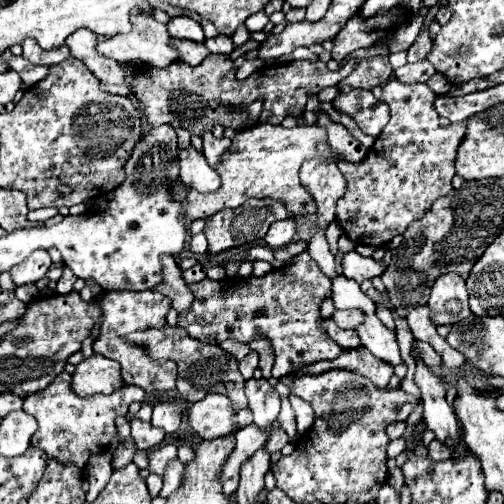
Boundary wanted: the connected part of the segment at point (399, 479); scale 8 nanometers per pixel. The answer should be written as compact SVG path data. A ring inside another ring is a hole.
M392 468L390 472L388 472L388 486L392 486L398 494L400 494L400 488L404 486L404 476L402 476L402 470L400 468Z

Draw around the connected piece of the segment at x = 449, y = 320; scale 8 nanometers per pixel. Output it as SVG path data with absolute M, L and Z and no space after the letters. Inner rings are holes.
M454 272L438 276L428 298L428 308L430 320L436 326L454 324L462 318L468 318L472 312L468 308L466 282Z

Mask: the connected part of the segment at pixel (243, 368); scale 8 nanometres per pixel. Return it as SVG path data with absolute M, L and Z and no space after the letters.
M250 352L246 358L240 360L240 372L242 372L242 376L244 376L246 380L252 378L256 366L258 366L258 354L256 354L256 352Z

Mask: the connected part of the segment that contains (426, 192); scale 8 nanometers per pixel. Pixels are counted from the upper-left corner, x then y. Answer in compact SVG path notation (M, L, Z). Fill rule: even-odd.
M396 78L388 80L388 84L382 86L382 102L390 106L390 122L386 128L380 132L376 138L376 150L374 144L368 150L368 156L362 160L362 164L350 164L350 162L338 162L340 172L348 180L348 190L346 196L338 202L336 208L336 222L344 230L344 234L354 240L356 244L366 244L366 246L384 246L388 244L394 236L402 234L414 220L424 216L424 212L432 206L432 202L448 190L452 190L452 178L456 174L454 168L454 158L456 158L456 148L460 146L460 140L464 138L464 130L468 126L468 120L458 122L458 124L448 124L440 126L438 124L438 114L432 108L436 94L426 86L426 84L402 84Z

